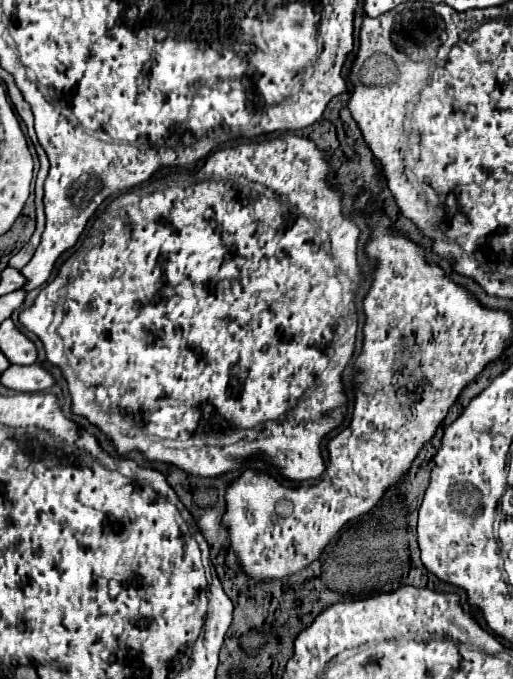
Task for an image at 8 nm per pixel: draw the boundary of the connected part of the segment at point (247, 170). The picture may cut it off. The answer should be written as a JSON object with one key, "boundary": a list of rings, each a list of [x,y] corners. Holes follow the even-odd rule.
{"boundary":[[[288,134],[288,136],[282,136],[282,138],[274,138],[274,140],[264,140],[264,142],[252,142],[252,144],[240,144],[240,146],[234,146],[234,148],[226,148],[226,150],[218,150],[218,152],[216,152],[216,154],[212,154],[212,156],[210,156],[210,158],[208,158],[208,160],[206,160],[206,164],[204,164],[204,168],[202,168],[202,172],[196,172],[196,174],[192,174],[192,180],[188,180],[188,186],[186,186],[186,178],[184,178],[184,176],[180,176],[180,178],[178,178],[178,180],[174,180],[174,178],[170,178],[170,176],[162,176],[162,178],[158,178],[158,180],[154,180],[154,182],[152,182],[152,184],[150,184],[150,186],[166,186],[166,190],[156,190],[156,192],[154,192],[154,194],[148,194],[148,196],[142,196],[142,198],[140,198],[140,202],[138,202],[138,190],[132,190],[132,192],[128,192],[128,194],[122,194],[122,196],[118,196],[118,200],[116,200],[116,202],[118,202],[118,206],[124,206],[124,208],[120,208],[120,210],[118,210],[118,214],[116,214],[116,216],[114,216],[114,218],[112,218],[112,222],[110,222],[110,224],[104,224],[104,226],[102,226],[102,234],[100,234],[100,242],[98,242],[98,244],[96,244],[96,246],[94,246],[94,248],[92,248],[92,250],[90,250],[90,252],[88,252],[88,254],[86,254],[86,256],[84,256],[84,262],[82,262],[82,264],[80,264],[80,270],[78,270],[78,276],[76,276],[76,280],[74,280],[74,282],[70,282],[70,284],[68,284],[68,298],[66,298],[66,280],[69,280],[69,278],[70,278],[70,277],[73,277],[73,276],[75,276],[75,275],[76,275],[76,274],[75,274],[75,272],[76,272],[76,270],[77,270],[77,269],[78,269],[78,268],[76,268],[76,266],[75,266],[75,265],[76,265],[76,262],[77,262],[77,261],[78,261],[78,260],[80,260],[80,259],[82,259],[82,258],[81,258],[81,256],[80,256],[80,255],[77,255],[77,252],[76,252],[76,253],[74,253],[74,254],[73,254],[73,255],[72,255],[72,256],[71,256],[71,257],[70,257],[70,258],[69,258],[69,259],[68,259],[68,260],[67,260],[67,261],[65,261],[65,262],[64,262],[64,263],[63,263],[63,264],[62,264],[62,266],[61,266],[61,267],[60,267],[60,269],[59,269],[59,271],[58,271],[58,274],[57,274],[57,275],[56,275],[56,280],[52,280],[52,282],[50,282],[50,284],[48,284],[48,286],[44,286],[44,288],[42,288],[42,292],[40,292],[40,296],[38,296],[38,300],[36,300],[36,304],[34,304],[34,306],[32,306],[32,308],[30,308],[30,310],[24,310],[24,312],[22,312],[22,314],[20,314],[20,322],[22,322],[22,324],[24,324],[24,326],[26,326],[26,328],[28,328],[28,330],[30,330],[30,332],[34,332],[34,334],[36,334],[36,336],[38,336],[38,338],[40,338],[40,340],[42,340],[42,342],[44,342],[44,346],[46,346],[46,356],[48,356],[48,360],[52,360],[52,364],[56,364],[56,366],[60,366],[60,368],[62,368],[62,372],[64,372],[64,376],[66,376],[66,380],[68,380],[68,388],[70,388],[70,394],[72,394],[72,410],[74,410],[74,414],[82,414],[82,416],[86,416],[86,418],[88,418],[88,420],[90,420],[90,422],[92,422],[92,424],[96,424],[96,426],[98,426],[98,428],[100,428],[100,430],[102,430],[102,432],[104,432],[104,434],[108,434],[108,436],[110,436],[110,438],[112,438],[112,442],[114,442],[114,446],[116,446],[116,448],[118,448],[118,452],[120,452],[120,454],[126,454],[126,452],[130,452],[130,450],[140,450],[140,452],[144,452],[144,454],[146,454],[146,458],[148,458],[148,460],[160,460],[160,462],[170,462],[170,464],[174,464],[174,466],[178,466],[178,468],[182,468],[182,470],[184,470],[184,472],[190,472],[190,474],[198,474],[198,476],[220,476],[220,474],[224,474],[224,472],[232,472],[232,470],[240,470],[240,468],[242,468],[242,464],[244,464],[244,462],[246,462],[246,458],[250,458],[250,456],[262,456],[262,458],[264,458],[264,460],[266,460],[266,462],[268,462],[268,464],[272,464],[272,466],[276,466],[276,468],[278,468],[278,470],[280,470],[280,474],[282,474],[282,476],[286,476],[286,478],[292,478],[292,480],[298,480],[298,482],[302,482],[302,480],[312,480],[312,478],[318,478],[318,476],[320,476],[320,474],[322,474],[322,472],[324,472],[324,462],[322,462],[322,456],[320,456],[320,442],[322,442],[322,438],[324,438],[324,436],[326,436],[326,434],[328,434],[328,432],[330,432],[330,430],[332,430],[332,428],[336,428],[336,426],[338,426],[338,424],[340,424],[340,422],[342,422],[342,416],[344,416],[344,412],[346,412],[346,396],[344,396],[344,392],[342,392],[342,382],[340,382],[340,374],[342,374],[342,370],[344,370],[344,368],[346,368],[346,364],[348,364],[348,360],[350,360],[350,356],[352,356],[352,352],[354,352],[354,340],[356,340],[356,328],[358,328],[358,326],[356,326],[356,324],[358,324],[358,318],[357,318],[357,315],[356,315],[356,307],[355,307],[355,302],[353,302],[353,297],[355,297],[355,292],[356,292],[356,290],[357,290],[357,289],[358,289],[358,288],[359,288],[359,287],[360,287],[360,285],[361,285],[361,283],[362,283],[362,277],[361,277],[361,276],[360,276],[360,269],[359,269],[359,266],[358,266],[358,264],[357,264],[357,262],[358,262],[358,259],[357,259],[357,244],[358,244],[358,239],[359,239],[359,235],[360,235],[360,230],[358,230],[358,226],[356,226],[356,224],[354,224],[354,222],[352,222],[352,220],[350,220],[350,219],[352,219],[352,217],[350,217],[350,216],[349,216],[349,215],[348,215],[348,214],[346,214],[346,213],[344,213],[344,212],[343,212],[343,209],[342,209],[342,204],[341,204],[341,198],[340,198],[340,196],[338,196],[338,192],[336,192],[336,190],[332,190],[332,188],[330,188],[330,186],[328,186],[328,182],[326,182],[326,176],[328,176],[328,172],[330,172],[330,170],[332,170],[332,168],[330,168],[330,164],[328,164],[328,162],[326,162],[326,158],[324,158],[324,156],[322,156],[322,154],[320,154],[320,150],[318,150],[318,148],[316,148],[316,146],[314,146],[314,142],[310,142],[310,140],[308,140],[308,138],[300,138],[300,136],[294,136],[294,134]],[[343,265],[344,265],[344,266],[346,266],[346,267],[350,267],[350,271],[349,271],[349,270],[342,270],[342,271],[340,271],[340,273],[339,273],[339,274],[337,274],[337,276],[336,276],[336,266],[343,266]],[[50,324],[53,324],[53,327],[55,327],[55,328],[58,328],[58,327],[59,327],[59,326],[60,326],[60,328],[58,328],[58,334],[60,334],[60,338],[62,338],[62,348],[64,348],[64,354],[66,354],[66,356],[64,356],[64,354],[62,354],[62,348],[60,348],[60,342],[58,342],[58,336],[54,336],[54,334],[52,334],[52,336],[50,336],[50,334],[48,334],[48,332],[46,332],[46,330],[48,330],[48,328],[50,328]],[[74,376],[76,376],[76,378],[78,378],[78,380],[80,380],[80,382],[82,382],[82,384],[86,384],[86,386],[88,386],[88,388],[90,388],[90,390],[92,390],[92,392],[94,392],[94,396],[90,396],[90,392],[86,392],[86,388],[82,388],[82,384],[78,384],[78,380],[74,380]],[[246,428],[256,428],[256,430],[252,430],[252,432],[250,432],[250,440],[238,440],[238,442],[234,442],[234,444],[224,444],[224,446],[222,446],[222,444],[220,444],[220,446],[206,446],[206,444],[216,444],[216,438],[210,438],[210,436],[226,436],[226,434],[228,434],[228,432],[246,432]],[[156,438],[158,438],[158,440],[160,440],[160,442],[164,442],[164,440],[166,440],[166,438],[170,438],[170,440],[180,440],[180,442],[192,442],[192,444],[194,444],[194,442],[202,442],[202,444],[204,444],[204,446],[202,446],[202,448],[186,448],[186,450],[176,450],[176,448],[158,448],[158,442],[156,442]]]}

